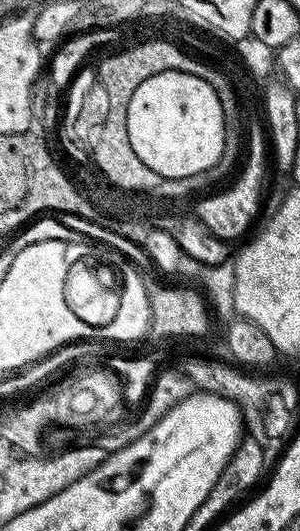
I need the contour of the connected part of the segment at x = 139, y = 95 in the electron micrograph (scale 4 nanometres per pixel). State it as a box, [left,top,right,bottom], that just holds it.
[127,71,227,179]

